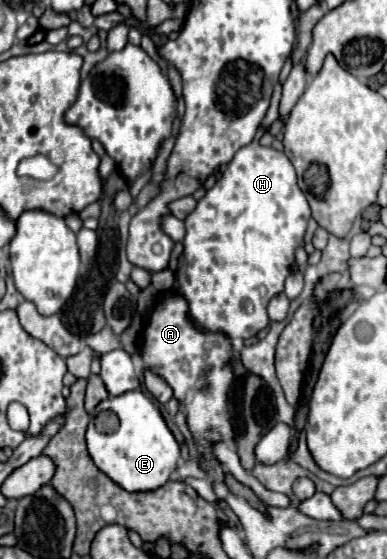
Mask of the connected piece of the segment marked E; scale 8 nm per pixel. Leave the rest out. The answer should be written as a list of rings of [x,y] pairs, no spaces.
[[[131,390],[103,400],[95,412],[87,428],[87,448],[101,472],[129,492],[153,490],[169,480],[179,460],[179,444],[149,394]]]

